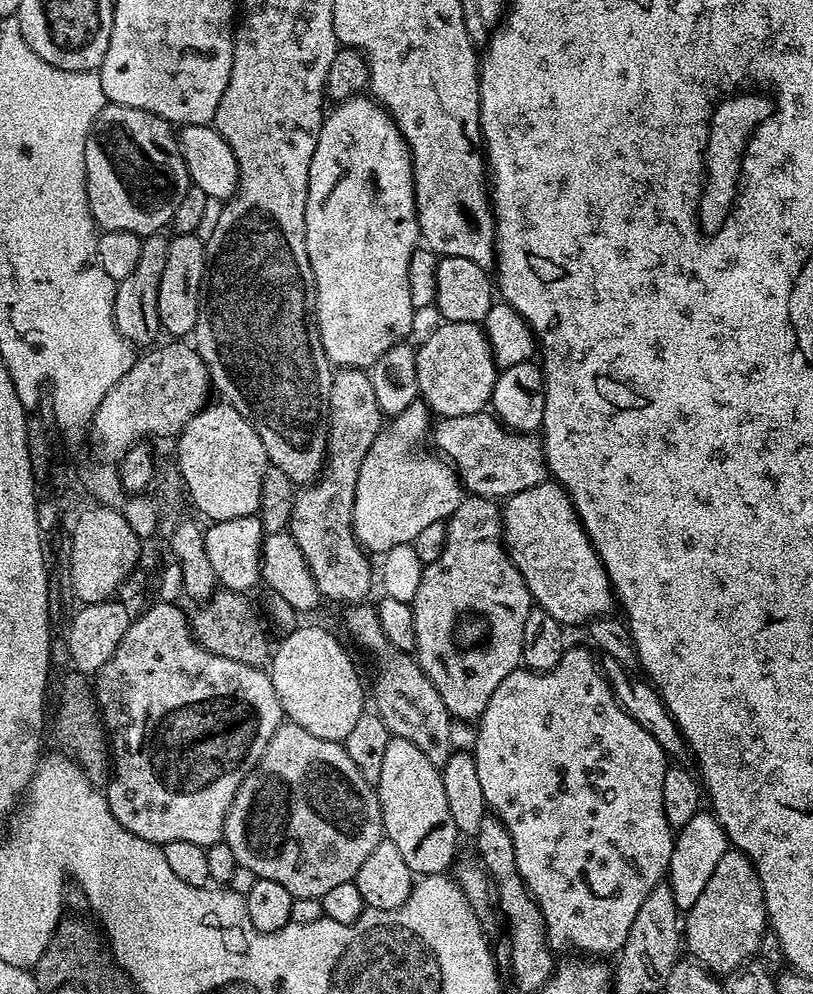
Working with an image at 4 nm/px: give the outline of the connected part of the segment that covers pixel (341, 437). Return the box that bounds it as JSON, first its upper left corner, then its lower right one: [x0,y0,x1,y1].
[286,367,382,606]

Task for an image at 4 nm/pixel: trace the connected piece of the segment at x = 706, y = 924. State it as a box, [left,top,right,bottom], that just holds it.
[682,850,769,974]

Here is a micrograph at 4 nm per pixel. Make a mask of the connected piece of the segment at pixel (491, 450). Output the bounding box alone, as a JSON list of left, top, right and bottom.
[434,410,548,500]

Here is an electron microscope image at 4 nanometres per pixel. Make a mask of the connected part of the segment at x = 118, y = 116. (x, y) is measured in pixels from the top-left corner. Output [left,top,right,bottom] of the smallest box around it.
[86,103,189,238]

